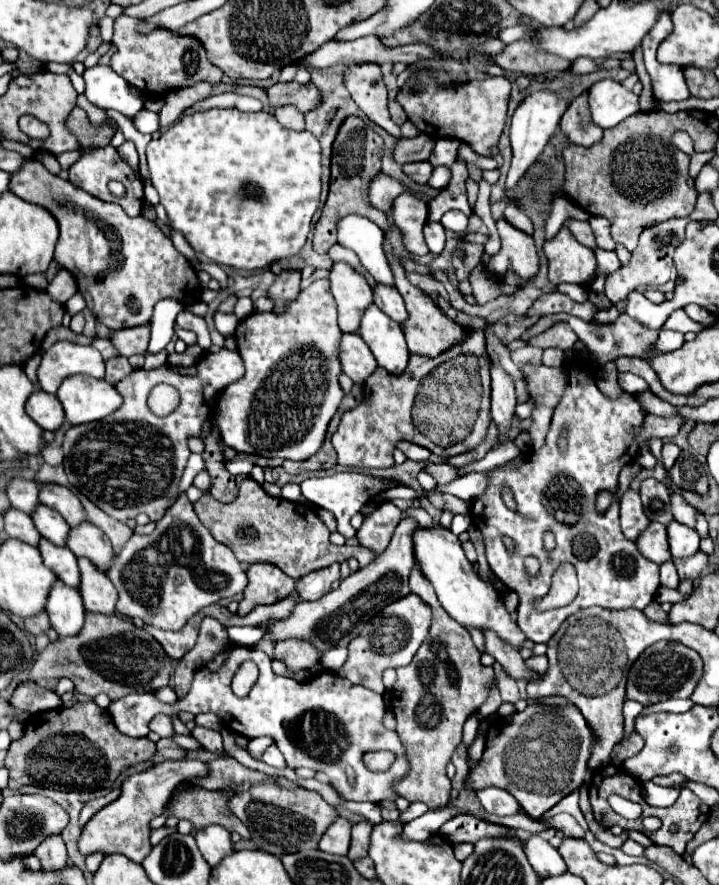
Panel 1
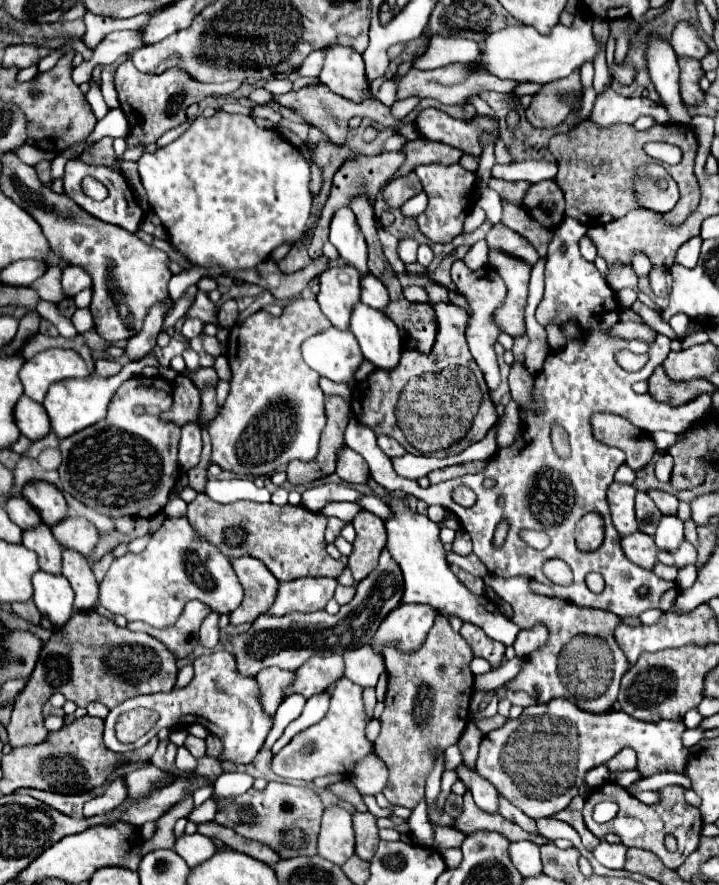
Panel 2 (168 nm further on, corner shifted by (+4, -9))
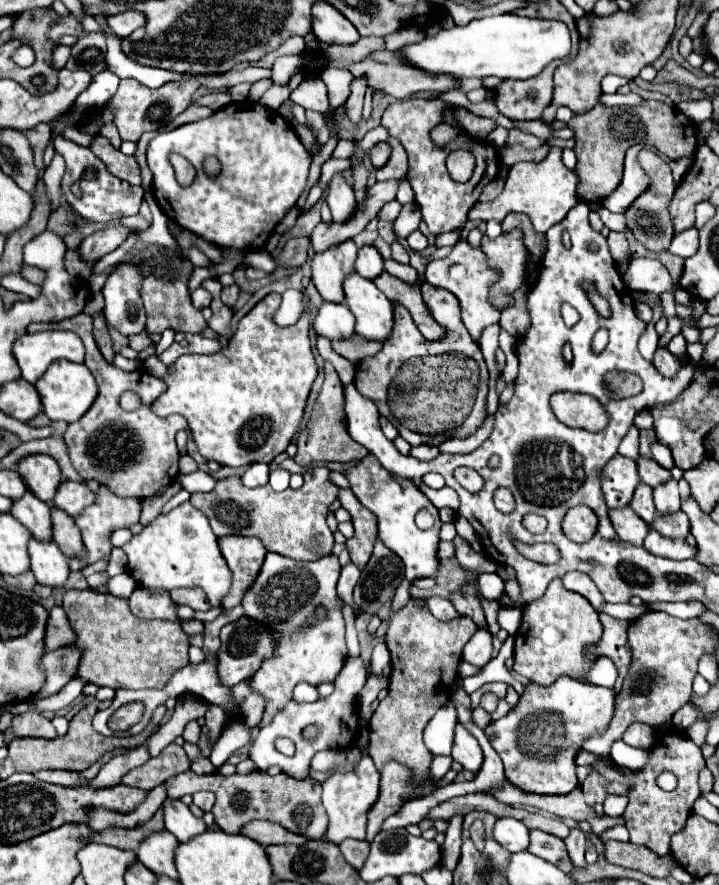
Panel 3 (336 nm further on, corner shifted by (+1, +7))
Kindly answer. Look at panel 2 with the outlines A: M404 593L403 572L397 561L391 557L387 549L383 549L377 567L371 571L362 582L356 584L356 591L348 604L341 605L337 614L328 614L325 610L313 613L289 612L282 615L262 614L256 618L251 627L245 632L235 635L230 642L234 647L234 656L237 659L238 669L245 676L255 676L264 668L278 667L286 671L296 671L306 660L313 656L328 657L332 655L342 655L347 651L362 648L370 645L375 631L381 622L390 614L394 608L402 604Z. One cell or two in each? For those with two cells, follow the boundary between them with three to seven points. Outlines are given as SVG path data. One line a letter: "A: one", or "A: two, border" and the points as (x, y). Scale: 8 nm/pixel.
A: one

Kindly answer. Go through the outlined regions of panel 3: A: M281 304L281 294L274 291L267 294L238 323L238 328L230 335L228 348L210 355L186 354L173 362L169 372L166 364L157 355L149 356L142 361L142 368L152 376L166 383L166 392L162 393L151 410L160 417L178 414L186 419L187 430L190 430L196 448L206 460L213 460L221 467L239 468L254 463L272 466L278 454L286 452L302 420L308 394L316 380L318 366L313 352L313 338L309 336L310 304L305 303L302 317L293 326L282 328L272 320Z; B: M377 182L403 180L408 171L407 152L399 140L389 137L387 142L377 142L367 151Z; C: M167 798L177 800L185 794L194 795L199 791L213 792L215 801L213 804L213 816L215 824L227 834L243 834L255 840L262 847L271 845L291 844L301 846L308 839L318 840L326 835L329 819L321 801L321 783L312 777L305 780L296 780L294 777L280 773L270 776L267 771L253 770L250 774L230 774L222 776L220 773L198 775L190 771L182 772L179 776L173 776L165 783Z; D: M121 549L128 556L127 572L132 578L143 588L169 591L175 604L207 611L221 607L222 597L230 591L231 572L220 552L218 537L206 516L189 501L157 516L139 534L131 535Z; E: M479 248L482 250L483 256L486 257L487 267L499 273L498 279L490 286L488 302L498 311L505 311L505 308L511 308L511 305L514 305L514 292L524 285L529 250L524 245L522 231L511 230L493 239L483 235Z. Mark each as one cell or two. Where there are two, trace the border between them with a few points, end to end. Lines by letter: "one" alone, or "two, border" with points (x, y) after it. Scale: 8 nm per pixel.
A: one
B: two, border (387, 142), (390, 148), (389, 157), (376, 169)
C: two, border (241, 832), (240, 829), (253, 819), (266, 819), (308, 838)
D: two, border (169, 591), (173, 587), (198, 587), (211, 607)
E: one

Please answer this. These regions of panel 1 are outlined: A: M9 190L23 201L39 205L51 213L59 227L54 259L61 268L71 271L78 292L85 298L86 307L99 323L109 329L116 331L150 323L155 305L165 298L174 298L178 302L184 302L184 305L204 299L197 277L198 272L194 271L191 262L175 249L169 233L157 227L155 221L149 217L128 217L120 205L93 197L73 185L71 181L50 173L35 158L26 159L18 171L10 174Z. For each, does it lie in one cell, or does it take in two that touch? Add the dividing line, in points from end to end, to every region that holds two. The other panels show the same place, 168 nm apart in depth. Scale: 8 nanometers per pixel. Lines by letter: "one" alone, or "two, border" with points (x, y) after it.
A: one

